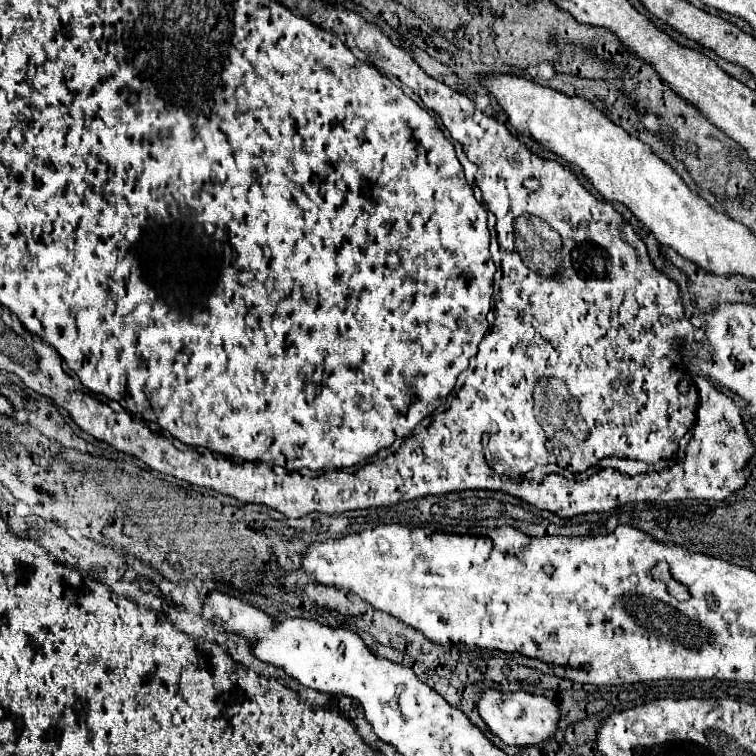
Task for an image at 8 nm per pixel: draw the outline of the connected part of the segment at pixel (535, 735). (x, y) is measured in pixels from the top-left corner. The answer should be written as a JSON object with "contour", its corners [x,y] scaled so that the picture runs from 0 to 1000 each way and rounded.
{"contour":[[[646,911],[635,919],[630,935],[635,940],[635,948],[643,954],[646,964],[653,972],[659,972],[669,985],[683,985],[683,988],[704,988],[722,983],[728,975],[733,975],[741,954],[741,935],[730,925],[701,919],[693,914],[661,917]]]}

